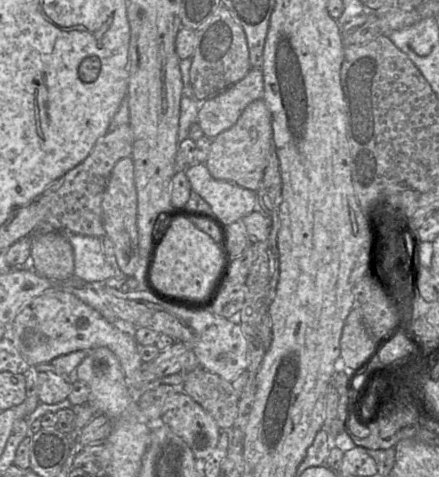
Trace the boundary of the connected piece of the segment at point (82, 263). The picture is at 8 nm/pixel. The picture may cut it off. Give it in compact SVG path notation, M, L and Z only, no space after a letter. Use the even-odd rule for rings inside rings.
M72 233L63 234L74 252L73 276L87 282L104 281L115 277L115 271L106 261L99 238Z

